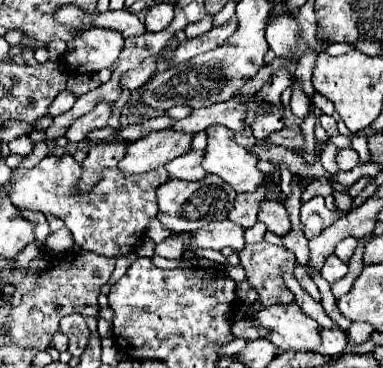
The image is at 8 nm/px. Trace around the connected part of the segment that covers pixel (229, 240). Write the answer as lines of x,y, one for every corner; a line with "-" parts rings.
231,220
209,222
205,228
199,228
197,232
191,232
191,244
185,250
193,254
197,248
221,250
225,246
231,246
235,250
243,250
243,246
245,246
243,228
239,228

